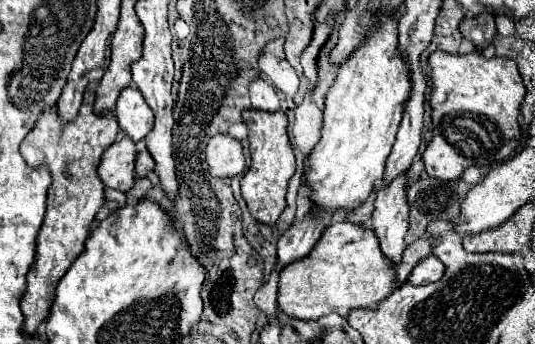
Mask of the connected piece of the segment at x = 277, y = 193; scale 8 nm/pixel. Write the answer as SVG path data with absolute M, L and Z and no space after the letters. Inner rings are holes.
M247 109L243 113L243 121L249 127L251 165L241 179L241 195L249 207L249 213L257 221L265 225L275 225L275 221L279 219L285 207L287 181L295 173L295 155L287 137L287 115L283 111L267 113L267 111Z

